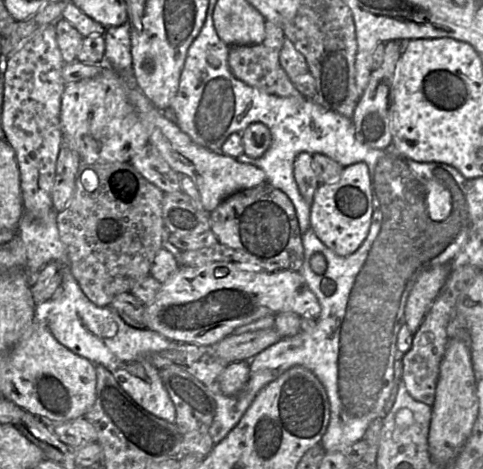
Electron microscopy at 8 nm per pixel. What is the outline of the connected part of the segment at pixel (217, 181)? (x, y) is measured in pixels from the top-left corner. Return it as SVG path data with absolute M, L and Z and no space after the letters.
M155 108L147 113L147 128L148 147L157 153L172 170L186 175L192 180L199 192L203 208L208 214L211 214L223 200L232 194L255 188L267 182L267 177L261 169L253 165L239 163L231 157L211 152L195 144Z

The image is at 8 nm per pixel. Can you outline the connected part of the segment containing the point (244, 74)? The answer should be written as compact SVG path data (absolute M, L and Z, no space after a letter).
M266 22L265 39L258 45L231 46L228 54L228 65L232 74L245 84L265 93L278 97L304 98L292 84L291 79L279 62L280 50L285 39L282 27Z

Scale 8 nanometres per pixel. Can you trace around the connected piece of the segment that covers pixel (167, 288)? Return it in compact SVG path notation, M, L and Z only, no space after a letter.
M213 262L201 267L179 266L177 271L161 284L154 300L145 306L144 317L147 329L161 334L172 342L213 346L233 334L240 326L283 312L294 312L300 317L314 319L321 313L317 297L298 272L290 270L265 272L251 270L236 263Z

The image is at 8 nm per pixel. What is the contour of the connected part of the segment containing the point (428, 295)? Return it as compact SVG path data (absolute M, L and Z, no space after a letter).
M451 264L436 265L423 272L414 284L405 306L405 325L412 333L421 326L433 301L451 272Z

